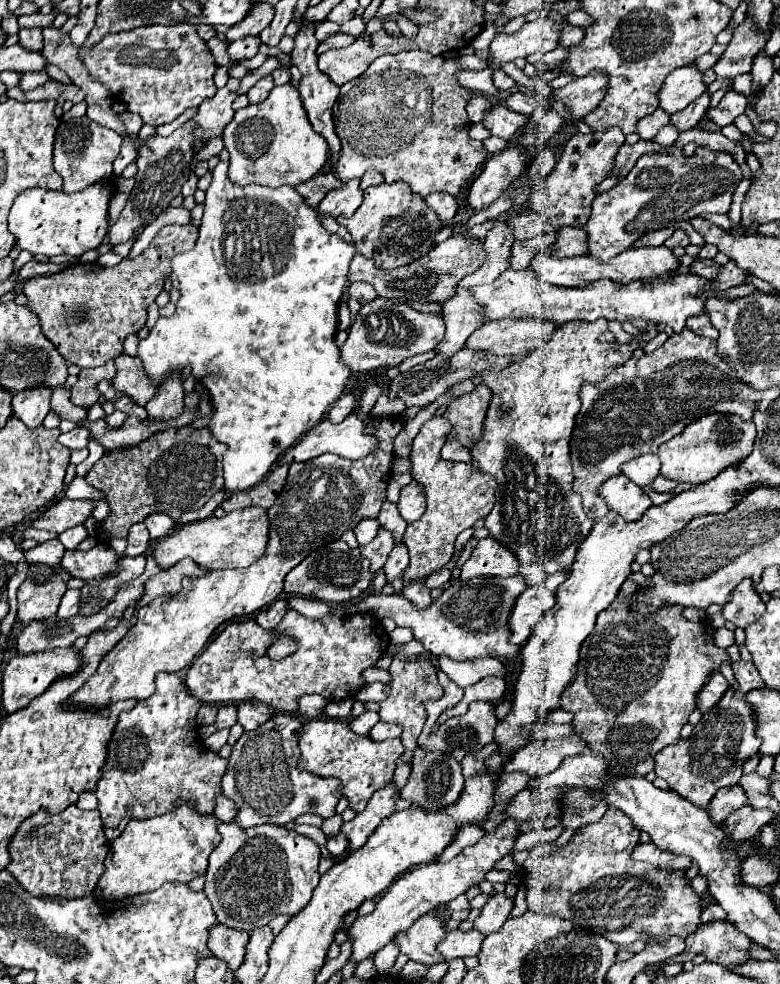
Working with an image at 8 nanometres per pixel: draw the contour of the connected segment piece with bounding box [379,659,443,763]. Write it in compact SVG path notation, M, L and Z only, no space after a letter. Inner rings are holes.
M393 659L393 663L389 667L389 675L391 675L389 695L381 703L379 717L381 717L381 721L399 723L403 727L403 733L401 733L401 743L405 747L403 761L409 763L413 759L413 751L417 749L417 737L419 737L419 733L421 733L421 729L425 725L425 719L427 719L423 701L439 699L443 695L443 687L437 681L437 671L435 671L433 663L427 661L427 659L411 659L411 661Z

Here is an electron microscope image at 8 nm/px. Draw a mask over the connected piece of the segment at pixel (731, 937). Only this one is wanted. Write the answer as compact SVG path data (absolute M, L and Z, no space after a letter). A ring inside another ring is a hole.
M713 921L699 927L699 931L687 939L685 951L667 963L687 963L695 955L703 953L707 961L729 967L749 959L749 945L751 941L743 937L737 927L731 927L729 921Z

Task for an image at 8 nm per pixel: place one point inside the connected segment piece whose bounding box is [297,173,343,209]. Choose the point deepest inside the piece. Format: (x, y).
(313, 191)

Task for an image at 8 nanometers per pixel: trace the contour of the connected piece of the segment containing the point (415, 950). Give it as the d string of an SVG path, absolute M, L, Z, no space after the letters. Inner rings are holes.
M423 915L423 919L417 919L415 925L403 931L403 935L397 935L395 943L399 945L401 953L405 953L411 961L423 965L435 965L445 961L443 955L437 951L437 945L445 939L445 935L447 929L439 919Z

